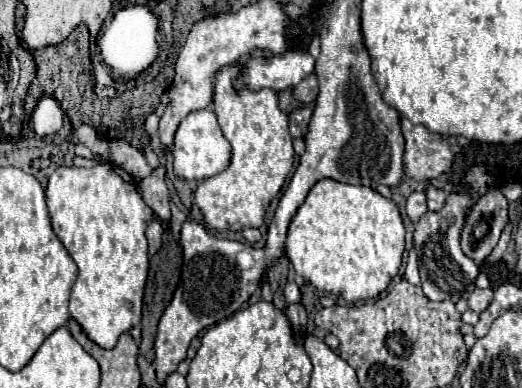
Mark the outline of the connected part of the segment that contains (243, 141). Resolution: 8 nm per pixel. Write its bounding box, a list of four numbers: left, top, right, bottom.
[194,64,294,232]

